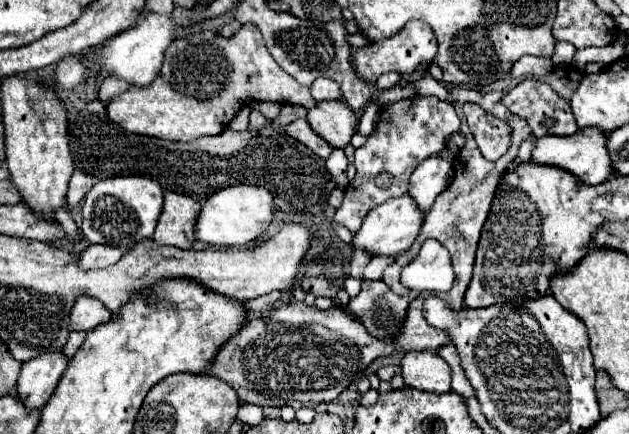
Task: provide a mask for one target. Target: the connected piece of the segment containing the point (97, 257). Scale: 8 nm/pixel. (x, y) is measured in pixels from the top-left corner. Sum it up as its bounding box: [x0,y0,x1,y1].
[77,244,127,270]

